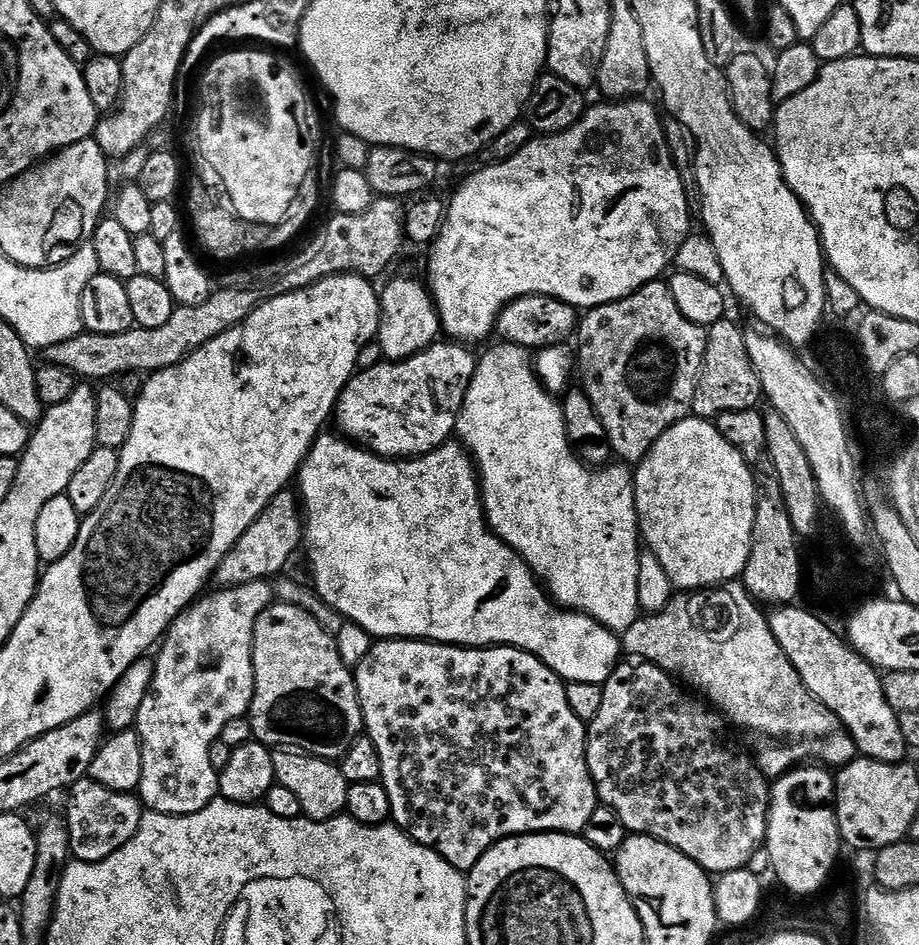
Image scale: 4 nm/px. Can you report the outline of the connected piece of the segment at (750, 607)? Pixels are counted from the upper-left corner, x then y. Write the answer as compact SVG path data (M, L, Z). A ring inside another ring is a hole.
M740 582L680 594L660 612L641 615L634 626L623 632L622 648L627 655L628 652L632 655L629 657L645 664L656 664L669 676L683 681L689 689L697 688L692 690L721 713L733 729L741 728L748 735L756 765L765 776L785 776L787 772L808 761L832 770L843 768L851 760L857 759L854 738L848 733L838 714L822 706L822 702L818 702L814 694L806 690L798 670L794 670L790 658L786 658L782 646L778 646L774 634L768 629L767 615L760 611L761 605L749 596Z

